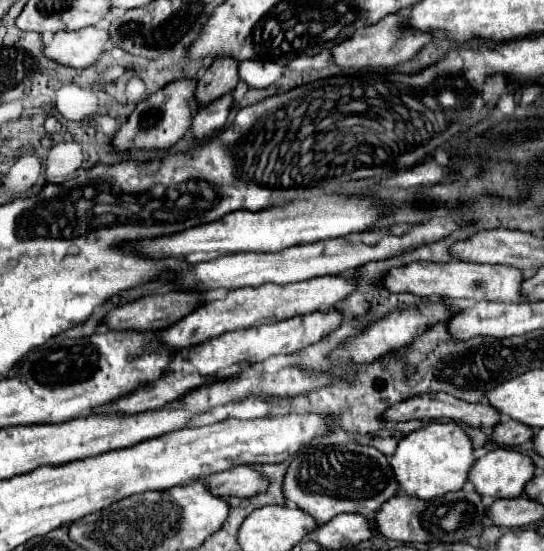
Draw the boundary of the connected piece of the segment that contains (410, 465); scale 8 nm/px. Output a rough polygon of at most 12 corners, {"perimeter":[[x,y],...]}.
{"perimeter":[[428,423],[390,457],[404,495],[436,499],[466,485],[472,441]]}

